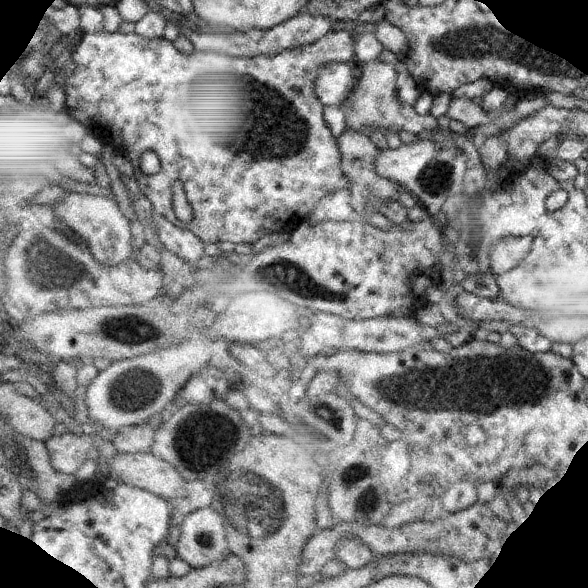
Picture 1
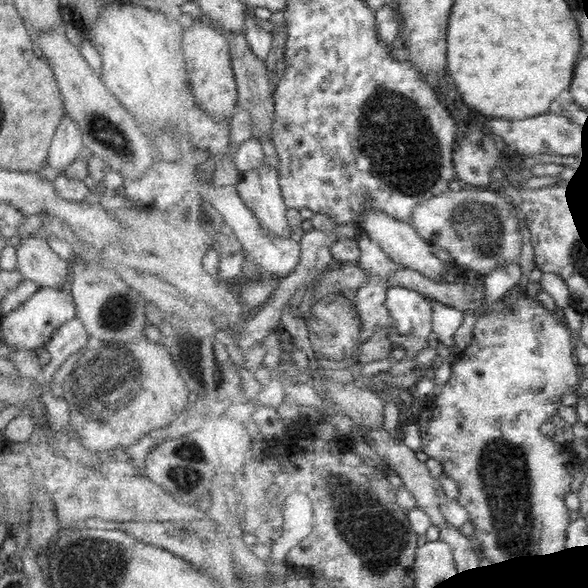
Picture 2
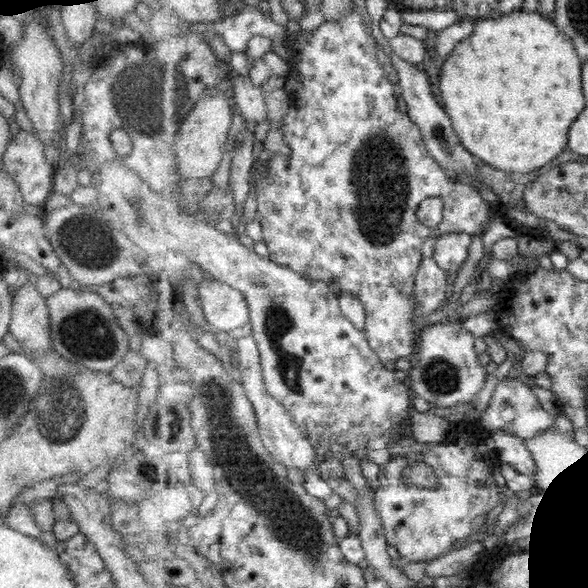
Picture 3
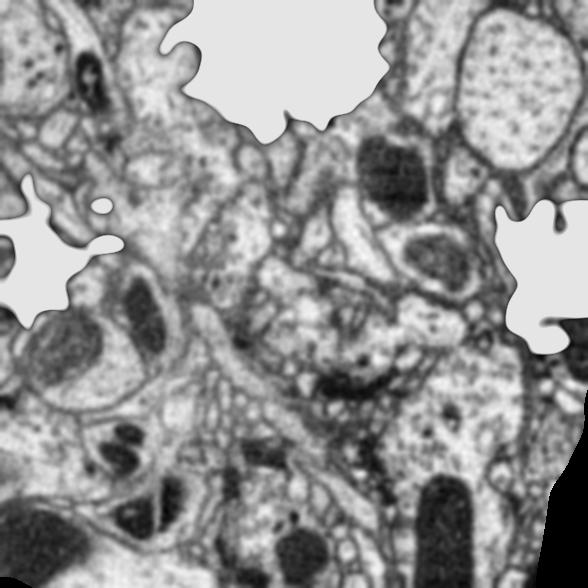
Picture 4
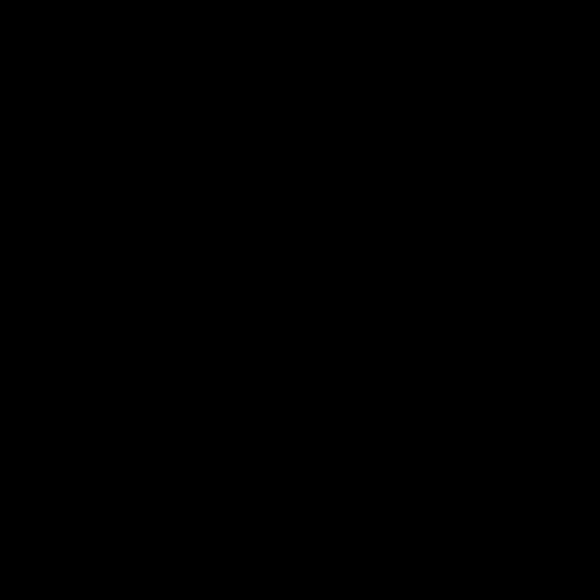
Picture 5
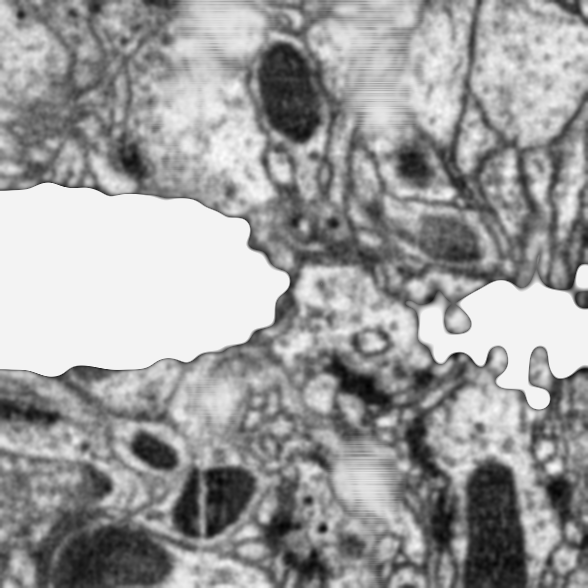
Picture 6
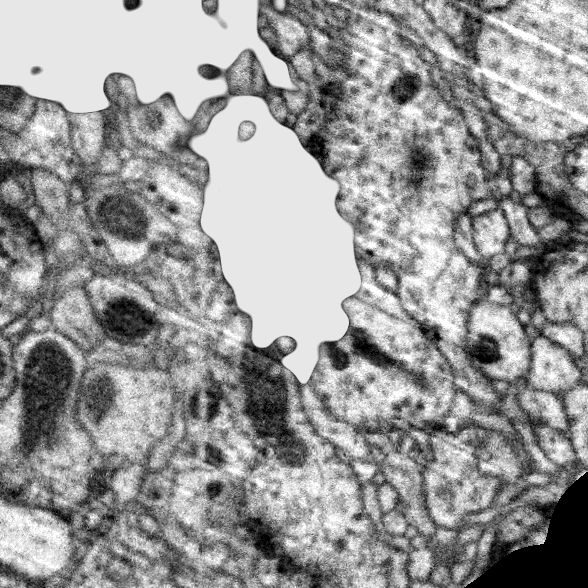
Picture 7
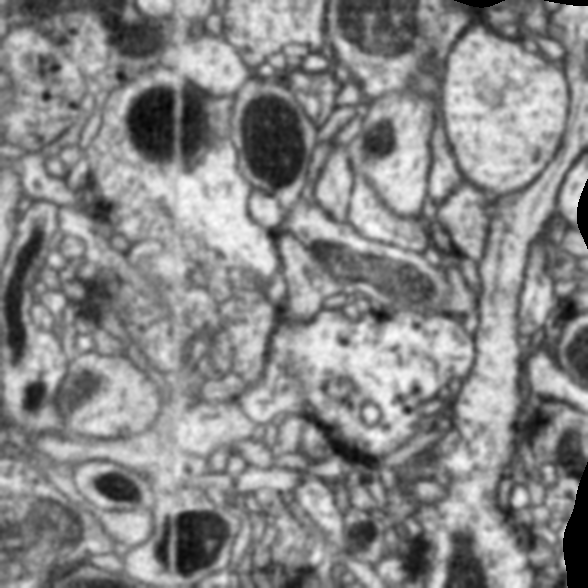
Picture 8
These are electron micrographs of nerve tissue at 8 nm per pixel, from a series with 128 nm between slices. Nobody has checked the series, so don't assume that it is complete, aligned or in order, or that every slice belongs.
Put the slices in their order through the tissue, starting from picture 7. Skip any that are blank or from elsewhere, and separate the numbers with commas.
7, 3, 1, 2, 4, 6, 8

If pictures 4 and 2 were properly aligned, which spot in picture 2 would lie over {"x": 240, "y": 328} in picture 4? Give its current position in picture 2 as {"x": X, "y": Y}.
{"x": 275, "y": 325}

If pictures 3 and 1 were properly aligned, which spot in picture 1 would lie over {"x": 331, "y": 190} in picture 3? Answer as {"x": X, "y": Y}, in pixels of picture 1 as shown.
{"x": 227, "y": 159}

